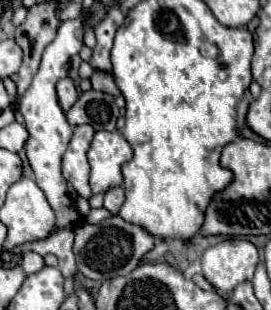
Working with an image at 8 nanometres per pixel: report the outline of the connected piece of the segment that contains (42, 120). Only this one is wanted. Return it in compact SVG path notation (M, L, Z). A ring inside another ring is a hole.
M78 16L76 20L68 20L68 22L60 24L60 28L56 32L56 38L44 50L40 68L38 68L30 88L26 90L26 94L24 94L22 102L20 102L20 108L18 108L22 112L22 116L24 116L26 128L30 132L30 138L26 142L26 154L28 154L30 166L32 166L32 170L36 174L36 184L40 186L40 190L44 192L44 196L48 198L50 206L56 212L56 228L62 228L64 224L80 224L80 214L76 210L74 202L66 194L66 186L68 184L66 184L66 180L64 180L64 176L60 172L62 156L64 156L64 152L68 148L68 142L72 138L72 126L68 124L66 114L64 114L64 110L58 104L54 86L56 86L56 82L60 78L64 78L68 74L70 56L78 54L78 50L82 48L82 34L84 34L84 16Z

